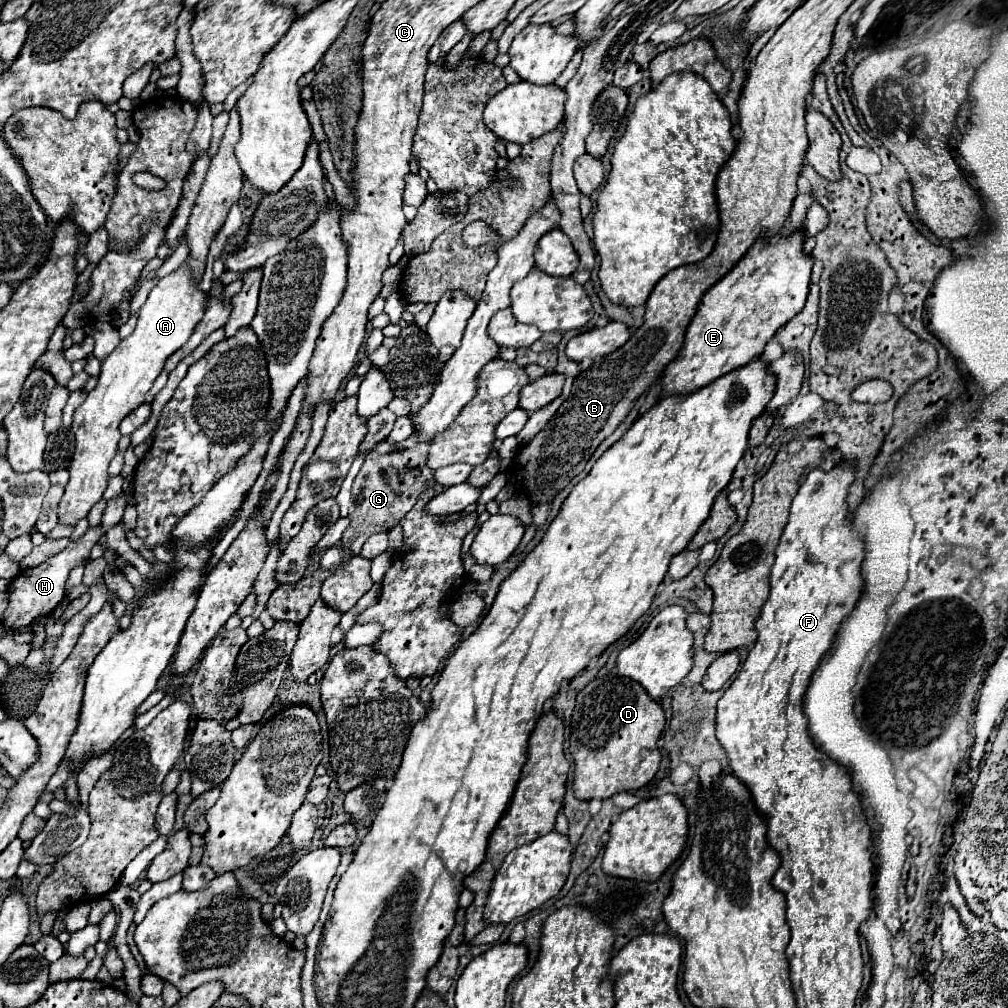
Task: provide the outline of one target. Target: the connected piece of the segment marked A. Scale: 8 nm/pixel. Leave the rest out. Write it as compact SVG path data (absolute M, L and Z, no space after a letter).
M177 268L151 290L147 302L139 310L137 328L129 338L121 340L119 346L103 362L97 386L89 392L87 400L75 410L73 416L71 430L75 432L75 454L69 466L71 476L57 510L59 524L75 526L79 520L87 518L91 508L103 498L109 482L107 468L117 454L121 438L121 420L141 402L145 402L145 396L155 378L161 374L165 360L193 334L193 326L205 312L205 302L207 296L201 294L199 284L193 284L189 268Z

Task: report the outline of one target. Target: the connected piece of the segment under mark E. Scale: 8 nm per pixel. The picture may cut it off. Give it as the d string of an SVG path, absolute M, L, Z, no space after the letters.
M795 232L789 238L757 240L747 256L701 298L683 348L663 372L659 398L697 392L697 388L761 356L773 334L803 310L809 294L811 266L813 258L803 252L803 232Z

